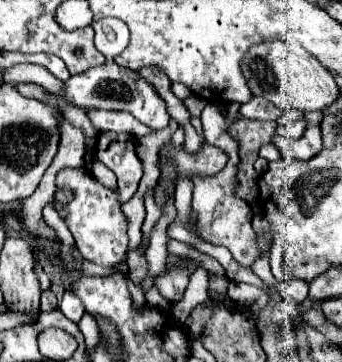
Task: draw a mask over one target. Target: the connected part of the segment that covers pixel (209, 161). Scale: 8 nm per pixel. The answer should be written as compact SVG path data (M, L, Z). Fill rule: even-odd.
M167 141L159 153L159 169L163 169L167 163L171 163L177 171L173 185L181 177L195 179L195 177L217 175L225 167L225 161L227 161L227 153L217 149L215 145L209 145L207 141L203 141L201 149L197 153L189 153L187 149L183 149L183 145L171 147L171 143Z

